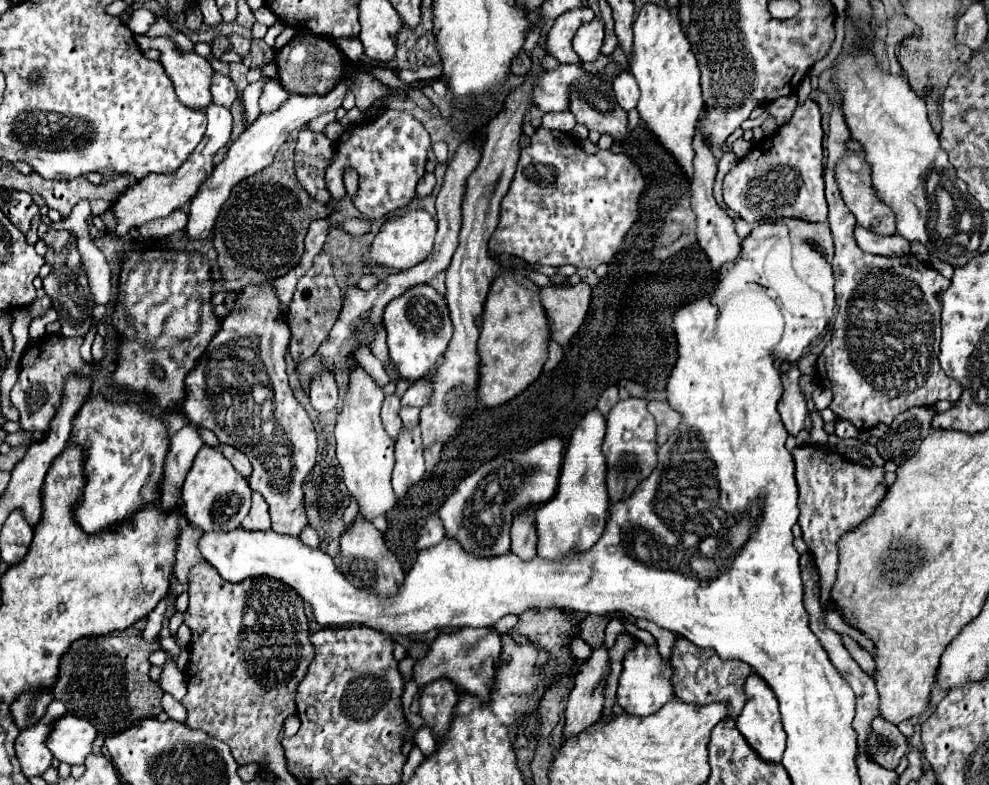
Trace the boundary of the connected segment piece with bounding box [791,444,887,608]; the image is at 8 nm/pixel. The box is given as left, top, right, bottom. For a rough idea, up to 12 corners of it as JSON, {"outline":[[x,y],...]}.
{"outline":[[795,446],[799,526],[823,608],[837,542],[879,508],[885,470]]}

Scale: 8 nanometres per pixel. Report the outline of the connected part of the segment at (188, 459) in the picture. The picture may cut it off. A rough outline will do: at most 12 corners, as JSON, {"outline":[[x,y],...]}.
{"outline":[[195,424],[171,436],[163,510],[179,500],[185,474],[203,446]]}

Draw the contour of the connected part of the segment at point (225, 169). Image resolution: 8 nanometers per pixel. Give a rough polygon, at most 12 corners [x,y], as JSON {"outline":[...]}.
{"outline":[[349,80],[325,96],[291,94],[231,144],[189,206],[205,238],[231,188],[267,168],[293,130],[337,110]]}

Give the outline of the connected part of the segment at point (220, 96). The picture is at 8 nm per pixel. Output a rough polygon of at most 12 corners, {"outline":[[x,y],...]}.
{"outline":[[215,72],[211,82],[213,104],[231,108],[237,86]]}

